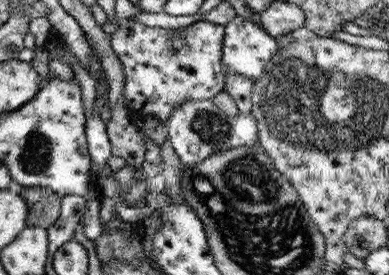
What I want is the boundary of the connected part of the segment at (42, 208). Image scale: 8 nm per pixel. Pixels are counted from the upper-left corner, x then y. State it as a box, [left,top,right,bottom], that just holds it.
[17,186,61,230]

